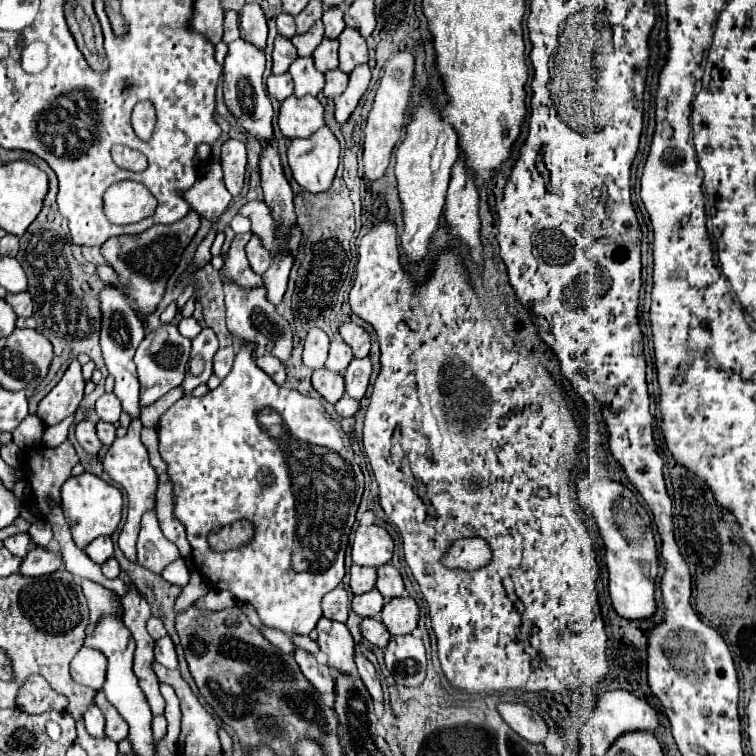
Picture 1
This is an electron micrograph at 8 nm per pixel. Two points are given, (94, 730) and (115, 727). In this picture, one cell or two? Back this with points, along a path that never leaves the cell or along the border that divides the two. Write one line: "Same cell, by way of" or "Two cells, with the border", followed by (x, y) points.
Two cells, with the border (95, 703), (99, 706), (99, 709), (102, 711), (102, 714), (104, 715), (105, 731), (107, 737)

